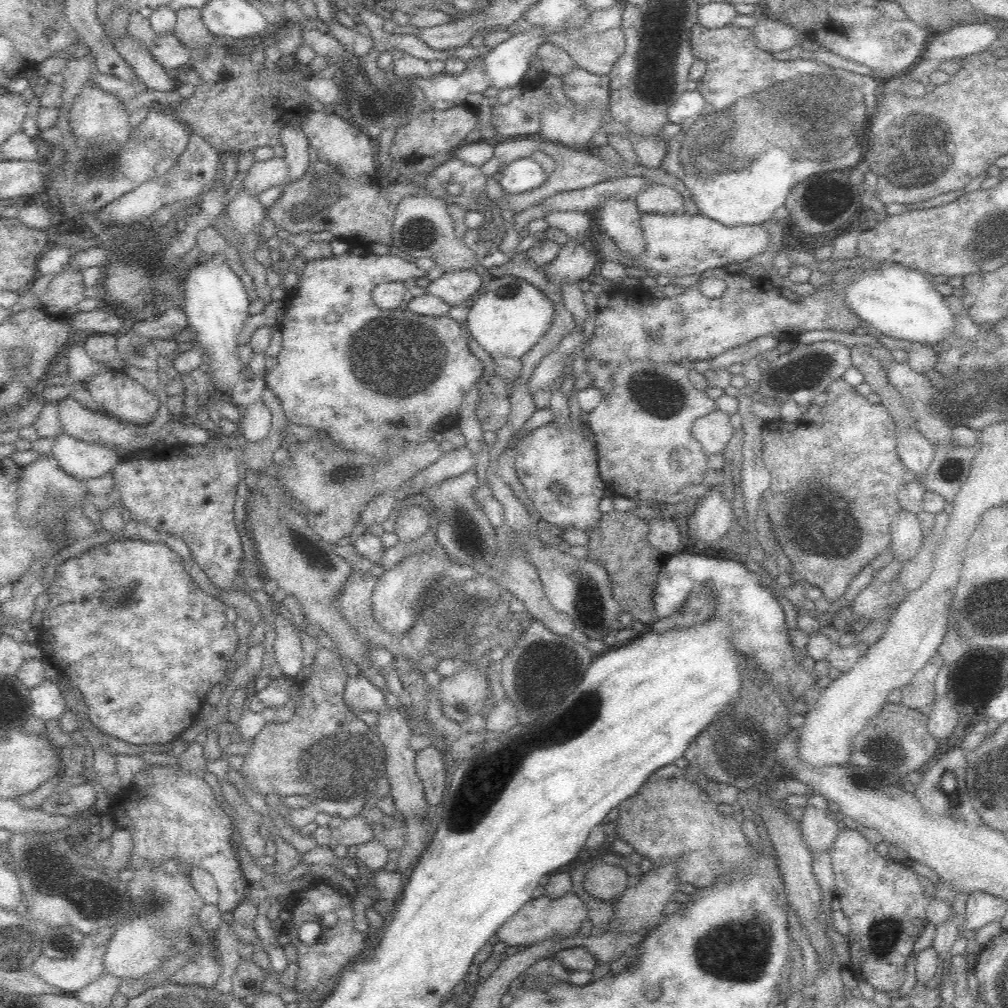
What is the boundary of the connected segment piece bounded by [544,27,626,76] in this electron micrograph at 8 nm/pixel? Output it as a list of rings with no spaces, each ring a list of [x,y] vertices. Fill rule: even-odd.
[[[620,27],[576,38],[551,32],[544,40],[563,48],[578,68],[599,76],[607,75],[612,70],[614,63],[624,54],[626,46]]]

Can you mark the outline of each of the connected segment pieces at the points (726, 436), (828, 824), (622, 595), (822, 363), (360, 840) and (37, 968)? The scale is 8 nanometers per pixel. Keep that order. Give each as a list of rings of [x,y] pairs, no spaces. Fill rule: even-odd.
[[[716,409],[692,424],[692,435],[708,456],[718,453],[728,454],[736,445],[734,429],[731,415]]]
[[[806,805],[802,819],[799,821],[804,840],[814,856],[830,848],[838,836],[838,822],[834,821],[826,810]]]
[[[612,509],[602,514],[598,524],[588,532],[587,558],[601,564],[608,573],[613,597],[620,605],[622,613],[630,613],[634,620],[652,624],[658,619],[654,610],[653,592],[656,588],[660,567],[668,556],[653,549],[648,540],[649,524],[633,513],[633,510]]]
[[[795,342],[794,349],[781,354],[768,368],[761,372],[759,392],[764,394],[766,402],[782,406],[792,400],[799,407],[808,406],[816,396],[824,392],[832,382],[838,380],[848,368],[852,367],[851,349],[835,342],[814,342],[800,344]]]
[[[362,816],[344,819],[333,817],[327,824],[331,838],[351,849],[373,839],[372,825]]]
[[[105,926],[100,930],[84,935],[83,941],[77,946],[76,951],[66,959],[46,958],[42,955],[36,959],[30,969],[44,979],[44,982],[54,988],[60,989],[62,994],[75,994],[87,984],[94,982],[104,971],[104,952],[110,942],[114,931]]]

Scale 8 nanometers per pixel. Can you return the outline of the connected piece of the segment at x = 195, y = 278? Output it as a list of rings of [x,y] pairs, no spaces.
[[[204,259],[189,269],[184,276],[185,280],[185,304],[183,312],[187,318],[188,328],[194,329],[196,341],[200,343],[198,347],[202,348],[210,360],[210,372],[212,375],[212,384],[215,388],[214,396],[224,394],[225,397],[230,394],[230,389],[239,381],[242,371],[245,371],[246,364],[240,362],[237,357],[236,348],[238,348],[238,338],[246,317],[249,316],[248,292],[244,288],[242,280],[231,270],[230,264],[224,262],[213,262],[213,260]]]

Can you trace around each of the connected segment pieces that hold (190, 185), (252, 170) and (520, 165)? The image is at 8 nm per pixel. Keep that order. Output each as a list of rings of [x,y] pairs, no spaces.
[[[190,132],[189,141],[186,150],[179,156],[178,164],[163,179],[152,179],[143,182],[134,190],[127,192],[110,202],[102,209],[102,220],[110,230],[113,230],[114,224],[120,224],[123,227],[134,223],[148,225],[150,216],[162,206],[175,207],[180,200],[190,200],[190,198],[201,197],[206,190],[209,190],[215,182],[219,173],[222,173],[221,153],[211,144],[208,144],[204,138]]]
[[[272,157],[255,163],[247,170],[243,188],[251,194],[260,194],[268,188],[286,186],[290,182],[288,165],[282,157]]]
[[[519,158],[510,162],[502,174],[497,174],[498,181],[507,194],[524,193],[538,188],[547,179],[542,164],[530,158]]]

